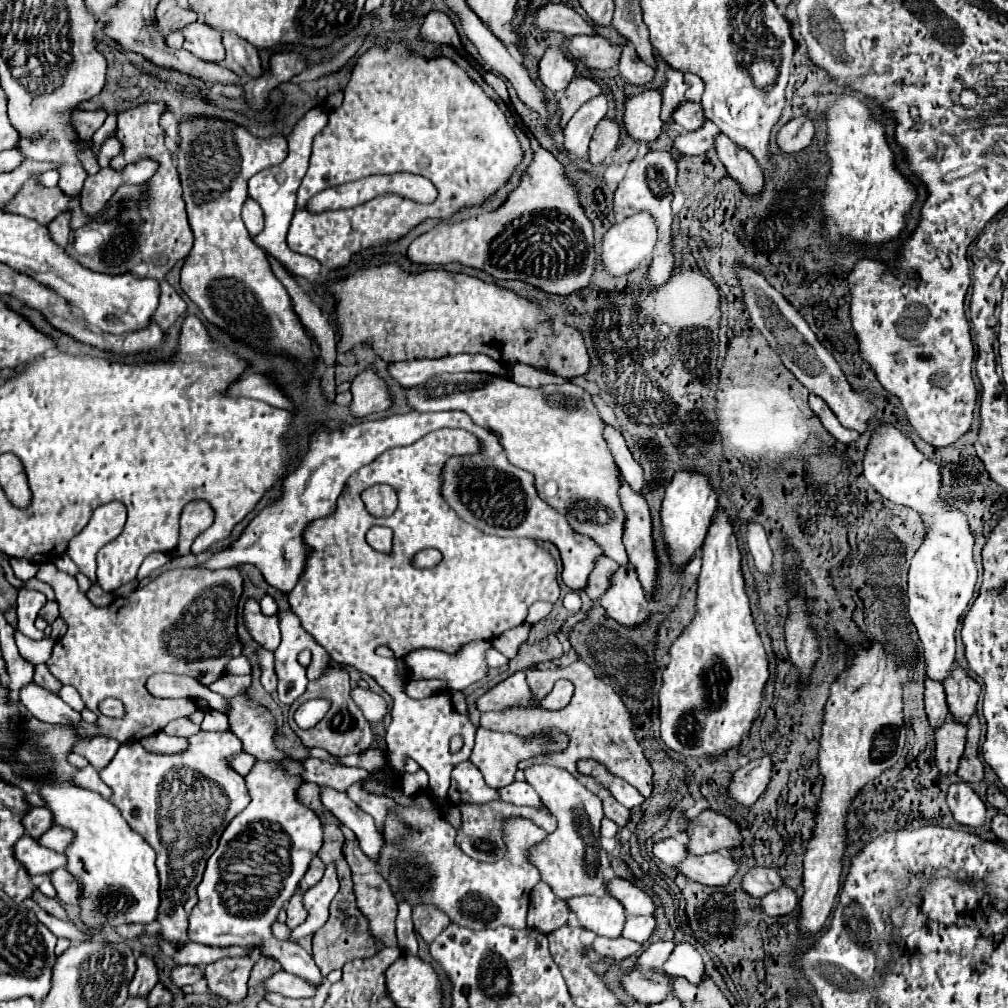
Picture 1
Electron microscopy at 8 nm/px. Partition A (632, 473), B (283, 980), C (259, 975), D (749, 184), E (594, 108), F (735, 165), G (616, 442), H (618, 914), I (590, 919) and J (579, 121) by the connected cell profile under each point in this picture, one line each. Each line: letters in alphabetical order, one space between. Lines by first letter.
A G
B
C
D F
E J
H I

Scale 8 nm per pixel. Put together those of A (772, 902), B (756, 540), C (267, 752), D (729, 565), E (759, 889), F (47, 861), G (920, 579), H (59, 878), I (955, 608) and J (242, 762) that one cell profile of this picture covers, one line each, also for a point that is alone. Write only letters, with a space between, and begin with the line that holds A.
A
B
C
D
E
F
G I
H
J

